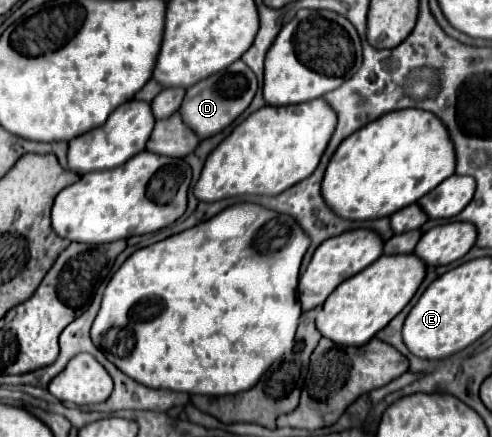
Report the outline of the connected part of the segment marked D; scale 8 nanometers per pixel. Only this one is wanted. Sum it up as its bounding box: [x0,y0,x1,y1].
[179,60,257,140]

